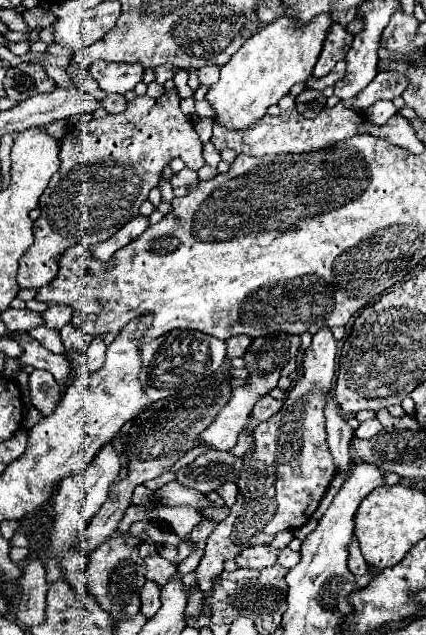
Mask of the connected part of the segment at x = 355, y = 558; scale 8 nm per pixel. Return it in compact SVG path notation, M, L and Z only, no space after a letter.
M352 541L352 543L350 543L348 567L350 567L350 571L352 571L354 575L366 575L366 573L370 573L370 567L368 567L368 563L364 561L364 557L362 557L360 547L358 547L358 543L356 543L356 541Z

